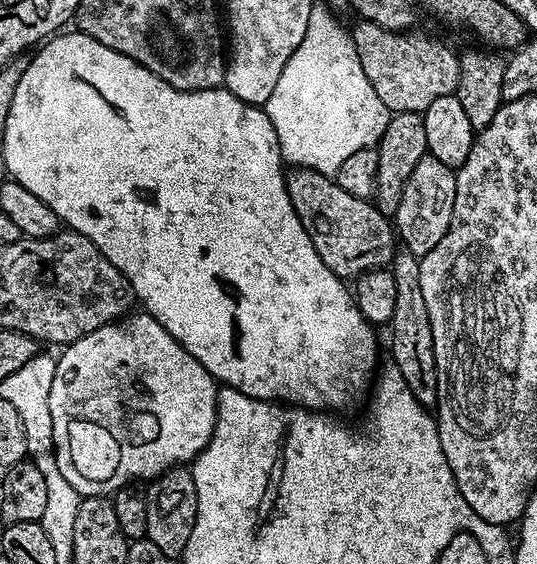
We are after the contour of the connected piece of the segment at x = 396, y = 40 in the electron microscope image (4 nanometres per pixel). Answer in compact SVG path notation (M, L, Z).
M359 19L358 25L352 28L356 55L360 58L360 67L364 69L364 75L368 82L372 82L372 90L384 106L388 106L391 114L395 112L425 112L436 98L455 95L457 84L460 82L460 60L459 53L453 52L446 44L437 44L430 36L425 36L419 30L407 30L404 32L393 32L384 26L376 26L376 22Z

